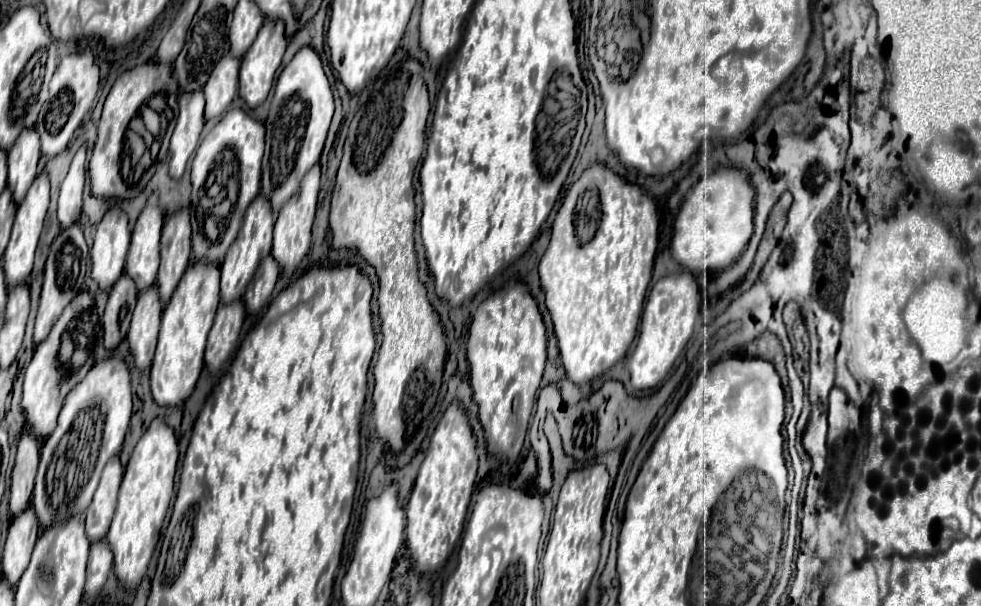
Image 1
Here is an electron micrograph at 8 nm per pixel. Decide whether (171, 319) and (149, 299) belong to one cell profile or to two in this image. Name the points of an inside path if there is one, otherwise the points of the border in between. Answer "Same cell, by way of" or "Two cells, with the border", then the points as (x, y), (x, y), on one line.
Two cells, with the border (149, 371), (155, 354), (156, 344), (158, 343), (158, 334), (160, 331), (160, 320), (163, 312), (163, 305)

